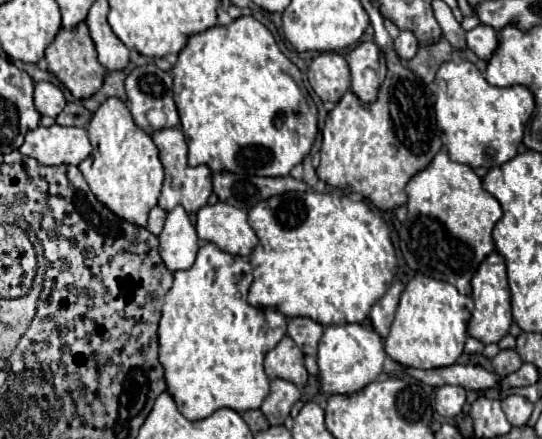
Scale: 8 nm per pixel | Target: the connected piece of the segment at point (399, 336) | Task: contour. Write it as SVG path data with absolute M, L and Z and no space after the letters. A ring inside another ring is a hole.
M422 273L414 275L406 285L396 319L386 337L386 353L404 367L416 369L436 369L454 365L464 351L466 327L472 317L474 301L466 295L460 295L458 289L446 281L436 281Z

